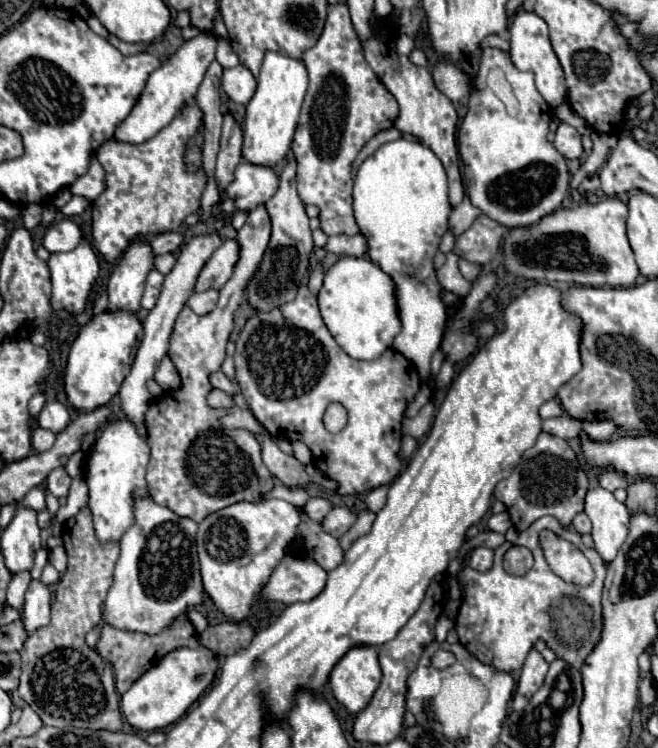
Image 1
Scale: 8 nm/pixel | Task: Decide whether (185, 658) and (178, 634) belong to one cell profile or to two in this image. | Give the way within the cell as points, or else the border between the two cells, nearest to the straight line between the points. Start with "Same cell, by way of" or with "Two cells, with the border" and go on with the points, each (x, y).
Two cells, with the border (148, 671), (157, 663), (160, 663), (161, 659), (164, 659), (165, 655), (168, 655), (171, 651), (181, 647), (198, 649), (200, 646)

